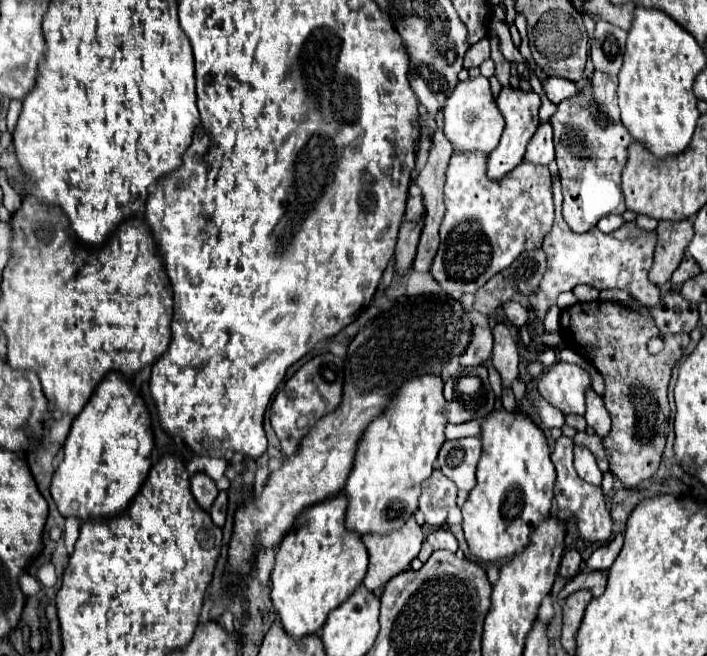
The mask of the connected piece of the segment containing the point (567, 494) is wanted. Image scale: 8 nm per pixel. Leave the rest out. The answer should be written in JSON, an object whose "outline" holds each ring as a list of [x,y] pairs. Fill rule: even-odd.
{"outline":[[[561,444],[555,446],[551,460],[555,464],[557,470],[557,480],[555,480],[555,500],[559,510],[571,510],[571,514],[579,520],[579,532],[585,540],[595,542],[595,540],[609,540],[613,536],[613,522],[609,516],[609,508],[605,504],[603,498],[603,490],[601,486],[593,486],[589,482],[585,482],[583,478],[579,478],[579,474],[573,468],[573,446]]]}

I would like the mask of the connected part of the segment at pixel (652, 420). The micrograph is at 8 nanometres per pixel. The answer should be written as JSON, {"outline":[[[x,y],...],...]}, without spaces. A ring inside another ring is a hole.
{"outline":[[[577,302],[571,308],[561,312],[561,336],[567,348],[585,356],[605,378],[605,394],[603,402],[613,420],[611,432],[603,438],[603,446],[609,458],[611,472],[623,482],[625,488],[635,488],[641,480],[651,478],[661,462],[661,454],[665,448],[665,438],[669,434],[669,402],[667,402],[667,386],[671,378],[673,366],[681,360],[683,350],[689,344],[689,334],[665,334],[661,336],[653,320],[637,314],[635,310],[615,304],[615,302]],[[651,338],[663,338],[663,350],[659,354],[651,354],[647,350],[647,342]]]}

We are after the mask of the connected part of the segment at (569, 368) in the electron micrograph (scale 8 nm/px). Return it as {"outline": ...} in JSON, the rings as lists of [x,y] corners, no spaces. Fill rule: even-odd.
{"outline":[[[555,362],[537,382],[543,400],[559,408],[563,414],[585,414],[585,388],[591,386],[591,376],[567,362]]]}

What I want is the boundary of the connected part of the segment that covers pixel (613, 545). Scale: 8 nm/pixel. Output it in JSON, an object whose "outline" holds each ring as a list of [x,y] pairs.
{"outline":[[[615,534],[609,542],[605,542],[603,546],[599,546],[587,560],[587,568],[589,570],[609,570],[609,566],[613,564],[613,560],[617,558],[619,550],[623,546],[623,534]]]}

